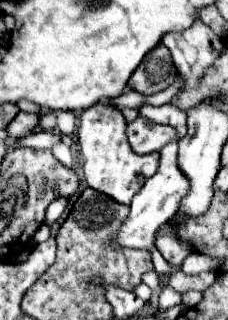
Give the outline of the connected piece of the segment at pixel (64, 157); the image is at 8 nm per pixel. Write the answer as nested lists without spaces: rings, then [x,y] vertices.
[[[63,143],[57,144],[53,148],[53,154],[56,157],[56,159],[59,160],[63,165],[65,165],[68,168],[71,168],[72,153],[67,145]]]

